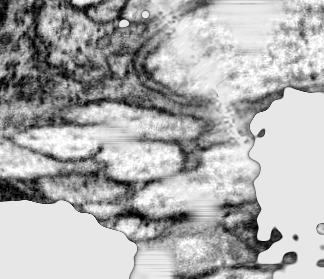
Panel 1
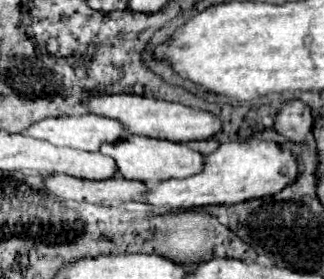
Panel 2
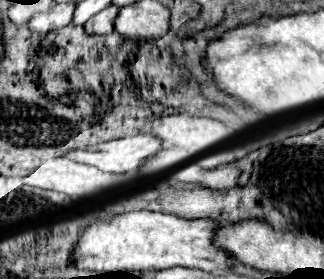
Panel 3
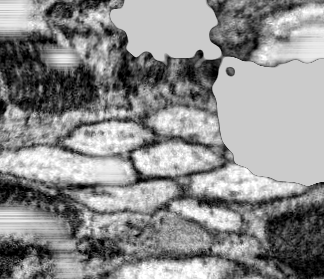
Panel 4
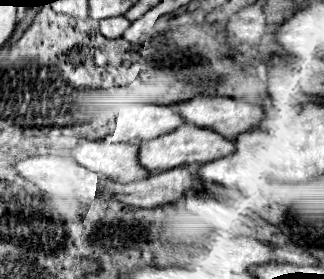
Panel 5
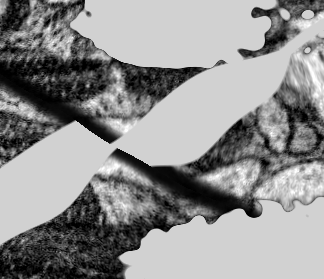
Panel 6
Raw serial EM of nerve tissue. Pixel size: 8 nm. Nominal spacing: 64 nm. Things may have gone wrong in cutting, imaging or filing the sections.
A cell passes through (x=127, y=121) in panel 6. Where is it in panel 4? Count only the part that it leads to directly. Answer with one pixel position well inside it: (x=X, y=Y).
(x=116, y=139)

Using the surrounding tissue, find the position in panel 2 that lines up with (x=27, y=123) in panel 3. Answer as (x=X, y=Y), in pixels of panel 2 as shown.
(x=29, y=74)

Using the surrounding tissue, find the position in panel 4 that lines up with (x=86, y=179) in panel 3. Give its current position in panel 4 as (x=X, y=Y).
(x=53, y=164)

